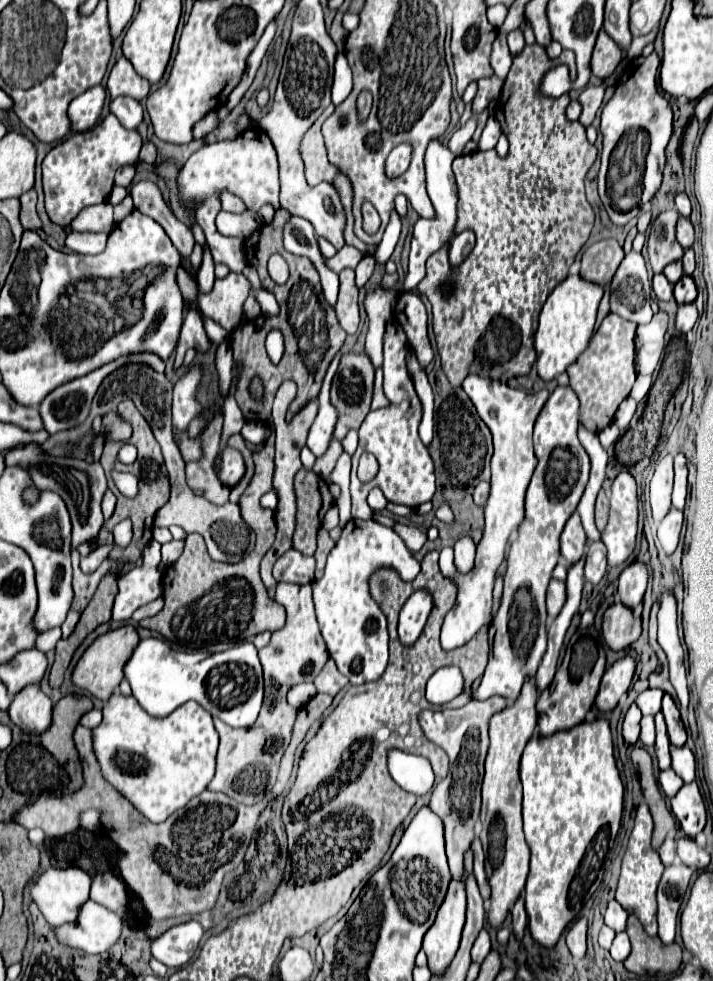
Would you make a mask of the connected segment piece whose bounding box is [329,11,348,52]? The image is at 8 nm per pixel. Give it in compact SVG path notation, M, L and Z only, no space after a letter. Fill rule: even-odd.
M338 11L329 30L329 34L336 44L338 52L344 52L344 43L348 34L348 32L342 26L342 17L343 14Z

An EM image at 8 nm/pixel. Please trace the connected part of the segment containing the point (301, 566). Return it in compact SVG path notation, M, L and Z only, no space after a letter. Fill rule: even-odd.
M297 550L285 552L273 566L273 576L277 582L309 584L313 582L313 572L315 572L315 558L303 556Z

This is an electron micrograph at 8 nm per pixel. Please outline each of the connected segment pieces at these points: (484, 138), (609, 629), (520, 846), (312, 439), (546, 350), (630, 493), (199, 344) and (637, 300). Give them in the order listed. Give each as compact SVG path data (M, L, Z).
M489 118L483 134L481 134L481 140L479 140L479 150L485 152L485 150L491 150L495 148L497 140L501 136L501 128L499 128L499 122L495 118Z
M615 604L607 608L603 616L601 634L613 652L623 652L639 638L641 620L637 620L629 608L623 608L623 604Z
M531 680L521 690L521 696L497 712L491 718L489 726L489 754L485 760L485 778L483 778L483 804L481 804L481 842L485 850L485 872L491 886L491 896L487 900L487 918L489 924L499 928L507 918L511 906L517 902L525 890L525 880L529 874L529 846L521 830L521 780L519 780L519 760L523 748L535 734L537 726L537 688Z
M329 368L327 376L325 376L325 388L323 392L319 394L319 414L311 426L311 432L308 434L306 445L309 450L315 456L323 456L329 448L329 442L333 438L333 430L335 430L335 424L337 424L337 408L331 404L331 398L329 398L329 392L325 392L331 384L331 376L333 376L335 370Z
M569 274L549 294L547 302L543 304L543 310L539 316L539 328L535 334L535 350L537 350L535 366L543 380L557 378L587 348L593 336L597 308L599 308L601 298L603 298L603 286L587 282L585 278L581 278L581 274Z
M623 470L611 488L611 512L603 532L603 544L607 546L609 566L623 564L637 544L637 486L635 478Z
M191 308L183 320L183 328L181 328L181 338L179 338L179 346L177 346L177 358L175 358L175 366L183 364L183 356L187 348L195 348L195 350L207 350L209 346L209 338L205 334L203 328L203 318L199 314L199 310Z
M637 252L625 254L611 282L611 312L637 324L647 324L653 318L651 280L645 260Z

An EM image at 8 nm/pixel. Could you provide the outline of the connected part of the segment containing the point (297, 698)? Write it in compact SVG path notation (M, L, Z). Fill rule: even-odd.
M299 684L295 688L289 690L289 700L293 702L293 706L303 706L307 704L307 700L311 700L315 696L315 688L311 684Z

